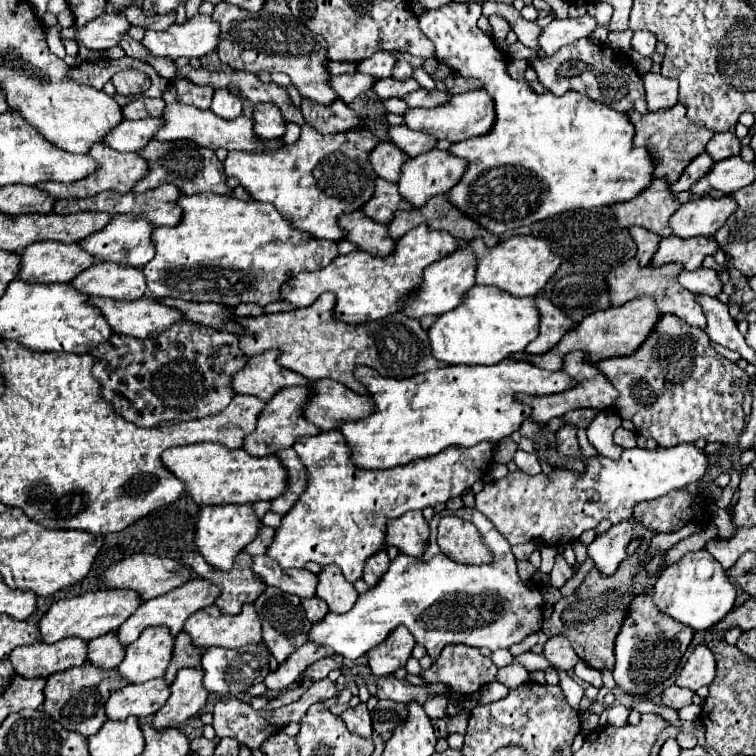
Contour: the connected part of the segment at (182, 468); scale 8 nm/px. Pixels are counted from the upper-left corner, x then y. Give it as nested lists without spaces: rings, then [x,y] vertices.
[[[204,442],[162,452],[162,464],[178,480],[186,482],[186,494],[198,504],[252,504],[258,500],[274,500],[286,490],[286,470],[276,456],[250,456],[242,448],[230,450],[220,444]]]

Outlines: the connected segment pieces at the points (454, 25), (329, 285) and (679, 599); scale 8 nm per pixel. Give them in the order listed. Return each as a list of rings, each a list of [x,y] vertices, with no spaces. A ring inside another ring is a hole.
[[[450,2],[438,10],[424,10],[418,16],[422,32],[436,46],[436,58],[464,80],[480,80],[484,90],[494,100],[496,110],[496,122],[490,132],[450,146],[448,152],[464,158],[468,168],[462,180],[444,194],[446,200],[488,232],[502,234],[568,210],[610,206],[616,202],[632,200],[636,194],[640,194],[652,182],[652,160],[646,148],[632,146],[634,126],[628,122],[628,116],[604,104],[592,102],[578,92],[566,92],[564,96],[544,92],[538,96],[526,82],[514,80],[506,70],[506,56],[496,48],[494,40],[476,26],[482,14],[480,10],[482,6],[478,2]]]
[[[416,226],[414,230],[410,230],[410,234],[404,234],[402,238],[396,240],[394,252],[388,254],[386,258],[374,258],[362,250],[336,256],[322,270],[302,272],[300,286],[298,286],[298,278],[292,278],[290,282],[282,284],[280,296],[282,296],[282,302],[290,302],[296,308],[304,308],[304,306],[310,306],[322,292],[334,292],[336,320],[344,324],[352,324],[352,326],[374,322],[396,312],[400,308],[400,300],[420,284],[422,270],[434,260],[440,260],[442,256],[452,254],[456,248],[458,248],[458,242],[450,234],[440,230],[434,232],[430,230],[430,226]]]
[[[698,550],[682,556],[676,564],[670,564],[662,570],[654,584],[652,600],[658,610],[662,610],[662,614],[668,614],[670,618],[690,626],[692,630],[704,632],[732,610],[736,600],[736,588],[724,576],[724,568],[718,560],[710,552]]]

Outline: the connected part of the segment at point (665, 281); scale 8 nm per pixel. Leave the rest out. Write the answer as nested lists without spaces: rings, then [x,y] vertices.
[[[628,260],[624,264],[618,264],[614,268],[610,268],[610,272],[606,272],[604,280],[606,280],[606,286],[610,290],[610,306],[622,306],[624,302],[632,300],[634,296],[654,296],[656,298],[656,306],[664,312],[670,312],[670,314],[678,314],[684,322],[688,322],[690,326],[700,326],[704,328],[706,326],[706,318],[702,314],[702,308],[696,304],[694,300],[694,294],[690,294],[688,290],[684,290],[678,282],[676,282],[676,276],[678,272],[682,270],[682,266],[678,264],[666,264],[666,266],[652,266],[652,268],[642,268],[638,264],[638,260]]]

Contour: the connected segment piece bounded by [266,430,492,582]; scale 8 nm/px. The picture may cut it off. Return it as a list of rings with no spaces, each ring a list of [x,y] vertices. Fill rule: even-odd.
[[[338,430],[298,438],[294,442],[294,450],[308,468],[308,486],[288,514],[282,516],[266,556],[274,558],[284,568],[304,568],[308,560],[322,566],[334,562],[340,566],[348,582],[362,578],[366,558],[382,548],[386,522],[390,518],[398,518],[408,510],[424,510],[426,506],[444,504],[448,498],[460,496],[478,478],[482,478],[492,464],[492,444],[480,442],[478,446],[470,446],[470,450],[442,450],[442,454],[434,454],[434,458],[418,458],[418,462],[410,462],[410,466],[398,466],[394,470],[358,470],[350,462],[350,450],[346,448],[346,442]]]

